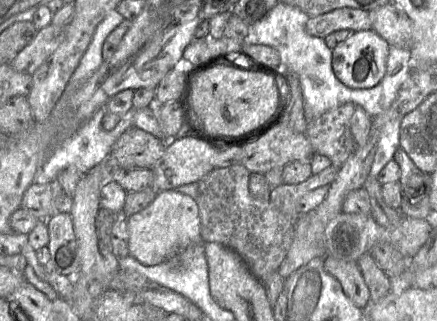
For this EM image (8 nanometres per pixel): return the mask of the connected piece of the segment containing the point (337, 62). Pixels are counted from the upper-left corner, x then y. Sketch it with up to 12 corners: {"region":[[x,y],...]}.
{"region":[[373,29],[333,49],[332,68],[352,89],[385,76],[389,43]]}

